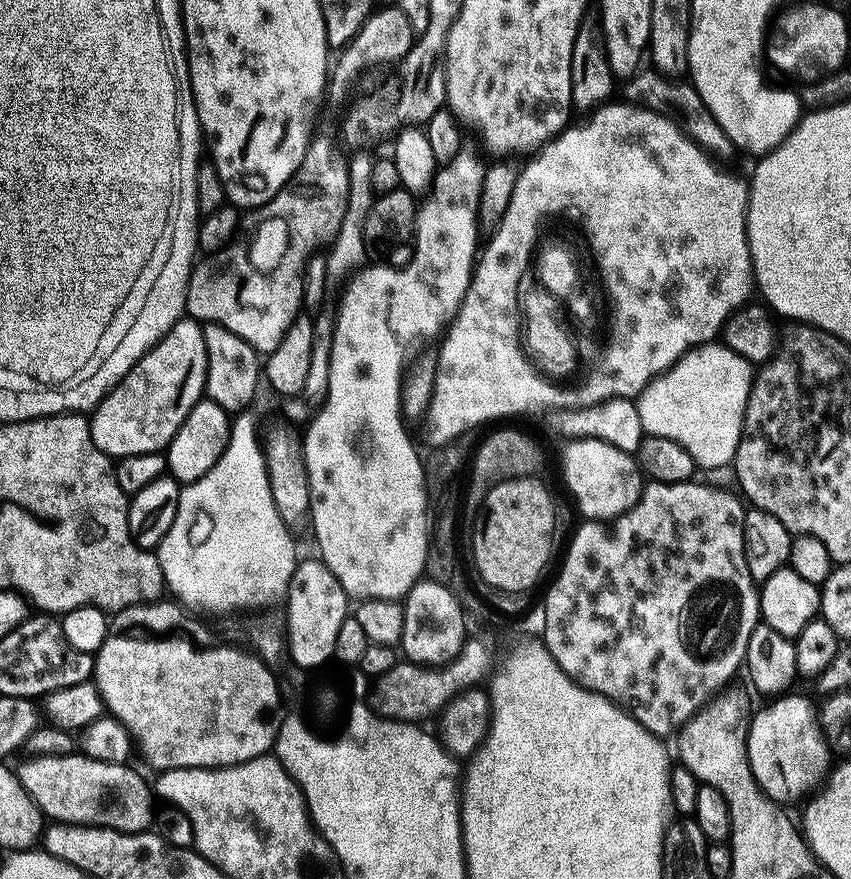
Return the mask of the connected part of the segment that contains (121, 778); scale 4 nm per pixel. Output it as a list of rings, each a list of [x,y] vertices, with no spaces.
[[[83,754],[71,756],[37,756],[25,759],[21,768],[15,769],[26,794],[49,821],[61,824],[82,824],[94,828],[112,828],[115,832],[147,832],[154,824],[154,792],[127,763],[98,761]]]

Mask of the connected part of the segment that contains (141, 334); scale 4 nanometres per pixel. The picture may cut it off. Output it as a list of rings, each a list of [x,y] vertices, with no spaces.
[[[181,187],[178,192],[178,215],[172,222],[170,254],[166,258],[166,266],[162,266],[162,274],[158,274],[158,282],[154,282],[154,287],[146,298],[146,306],[142,306],[138,318],[134,318],[134,326],[130,326],[126,338],[122,338],[123,344],[126,344],[130,350],[140,348],[141,354],[145,356],[155,344],[162,342],[162,338],[166,338],[166,334],[170,334],[170,330],[179,320],[185,319],[188,311],[186,298],[190,278],[198,263],[196,252],[198,253],[200,248],[201,216],[195,187]]]

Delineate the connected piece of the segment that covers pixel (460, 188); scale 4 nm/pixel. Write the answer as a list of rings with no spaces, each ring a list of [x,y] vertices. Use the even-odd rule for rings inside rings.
[[[461,154],[449,164],[443,165],[435,175],[431,191],[427,195],[428,200],[419,205],[416,213],[416,227],[414,229],[414,241],[416,240],[416,253],[412,256],[412,261],[405,268],[387,268],[384,264],[376,264],[373,268],[364,266],[351,277],[352,282],[340,302],[340,310],[336,310],[335,327],[332,330],[333,346],[329,356],[329,392],[328,399],[318,408],[316,417],[312,420],[312,425],[302,436],[304,446],[304,461],[308,471],[308,485],[310,486],[310,528],[316,531],[316,544],[320,547],[318,552],[319,559],[323,560],[324,565],[331,570],[334,578],[342,586],[342,590],[353,601],[361,600],[400,600],[407,596],[410,589],[416,585],[416,581],[425,575],[430,551],[430,493],[426,483],[426,464],[416,453],[416,448],[412,445],[412,440],[408,437],[408,432],[404,429],[406,423],[400,407],[400,386],[402,383],[402,367],[400,363],[404,360],[404,352],[400,349],[400,336],[436,336],[447,329],[456,317],[456,311],[460,309],[460,304],[464,301],[464,295],[468,289],[468,284],[472,281],[474,271],[474,261],[478,256],[478,244],[476,248],[476,232],[478,233],[477,211],[479,208],[479,194],[483,186],[485,165],[480,165],[480,160],[476,156]]]

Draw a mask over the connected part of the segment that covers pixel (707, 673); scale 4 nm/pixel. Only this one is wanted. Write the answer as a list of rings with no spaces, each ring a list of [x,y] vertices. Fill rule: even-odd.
[[[648,482],[643,485],[638,502],[628,512],[623,512],[621,516],[616,517],[611,521],[610,526],[604,522],[584,522],[584,525],[577,530],[572,536],[572,541],[568,544],[568,553],[564,556],[564,565],[560,568],[560,573],[556,572],[554,579],[558,581],[556,590],[572,590],[572,656],[560,656],[558,666],[564,668],[564,673],[574,681],[575,684],[582,685],[583,688],[589,688],[591,692],[602,694],[607,700],[613,700],[614,703],[620,705],[624,711],[629,712],[639,724],[646,730],[650,730],[655,736],[668,738],[668,735],[675,733],[683,728],[684,723],[689,718],[696,715],[717,692],[721,691],[729,683],[728,680],[736,671],[741,671],[744,664],[744,655],[746,654],[746,646],[750,642],[750,634],[755,630],[756,625],[761,623],[762,617],[760,614],[760,594],[758,591],[757,581],[753,580],[750,570],[746,566],[746,554],[744,553],[744,514],[746,511],[745,505],[742,503],[739,495],[730,496],[724,492],[718,492],[708,485],[696,484],[697,482],[685,482],[683,484],[658,484]]]

